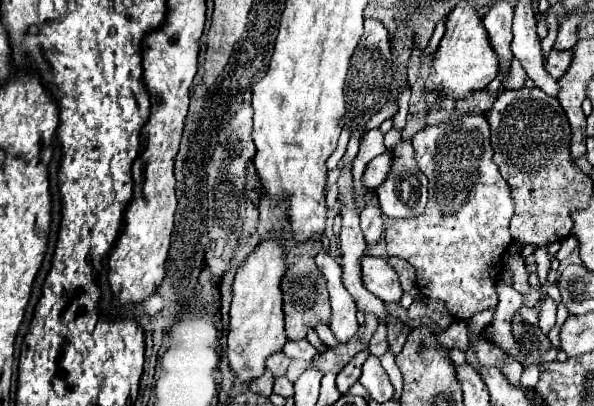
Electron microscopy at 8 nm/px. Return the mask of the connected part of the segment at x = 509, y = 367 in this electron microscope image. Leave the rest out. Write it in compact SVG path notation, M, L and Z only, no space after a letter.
M508 355L508 361L500 367L500 371L508 377L508 381L512 381L512 385L520 385L520 373L522 373L522 365Z

